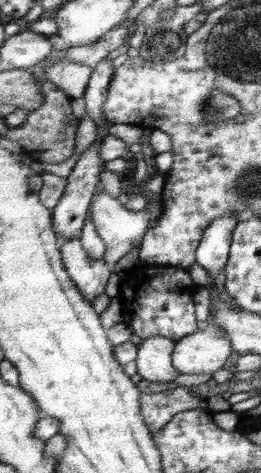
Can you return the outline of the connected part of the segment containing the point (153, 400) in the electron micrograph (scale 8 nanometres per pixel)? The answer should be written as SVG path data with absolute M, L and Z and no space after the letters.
M177 386L153 394L141 395L143 418L153 432L168 425L182 411L209 409L207 401L192 394L187 386Z

